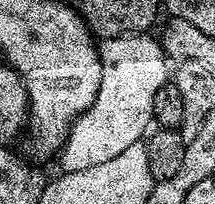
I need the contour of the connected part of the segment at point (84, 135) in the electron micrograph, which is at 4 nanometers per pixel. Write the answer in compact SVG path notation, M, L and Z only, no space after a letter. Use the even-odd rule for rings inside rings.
M149 33L124 35L106 39L100 44L99 93L88 111L84 111L73 122L69 139L59 155L62 172L94 168L103 161L119 157L123 149L146 138L153 123L155 93L159 93L159 89L171 75L171 67L163 47L154 36L153 39L151 36Z

